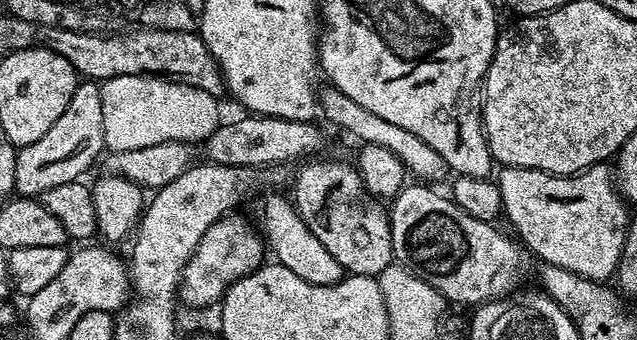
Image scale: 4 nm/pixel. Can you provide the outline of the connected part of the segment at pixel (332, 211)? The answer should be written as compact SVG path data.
M318 160L304 163L295 178L295 209L305 226L317 234L321 246L337 258L344 273L377 278L395 260L388 209L382 208L378 199L365 197L359 173L352 165L350 168L337 160Z

